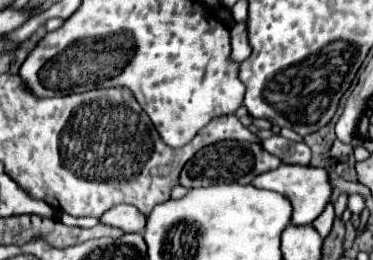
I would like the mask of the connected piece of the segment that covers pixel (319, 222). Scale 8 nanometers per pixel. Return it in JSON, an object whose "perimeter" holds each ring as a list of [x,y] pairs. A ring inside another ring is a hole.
{"perimeter":[[[328,203],[326,205],[326,209],[314,219],[314,229],[322,235],[322,237],[326,237],[328,233],[330,233],[330,229],[332,229],[332,221],[334,221],[334,205],[332,203]]]}

